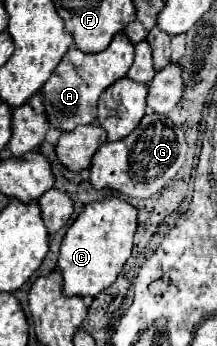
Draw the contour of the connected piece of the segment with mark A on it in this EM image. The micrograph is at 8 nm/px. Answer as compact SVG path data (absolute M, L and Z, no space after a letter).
M118 32L112 44L96 54L82 52L78 48L70 48L64 54L64 60L56 66L50 80L40 90L46 102L46 116L50 126L60 130L74 130L80 124L90 124L96 120L96 102L104 88L124 78L134 62L134 44L124 32Z

